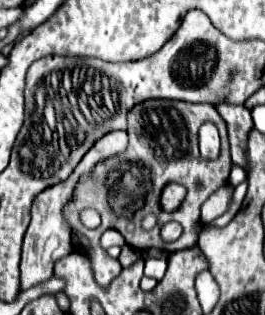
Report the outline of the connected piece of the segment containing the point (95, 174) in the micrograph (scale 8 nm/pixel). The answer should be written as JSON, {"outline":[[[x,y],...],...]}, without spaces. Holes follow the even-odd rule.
{"outline":[[[149,99],[143,103],[137,103],[127,115],[127,135],[129,135],[129,147],[121,151],[121,155],[113,155],[113,159],[103,159],[103,163],[97,163],[93,171],[77,183],[73,189],[73,195],[69,197],[69,203],[65,203],[65,223],[71,231],[81,233],[89,243],[83,247],[83,255],[93,259],[93,253],[97,249],[97,259],[99,255],[99,237],[107,229],[119,231],[125,241],[131,247],[137,249],[151,249],[159,247],[165,249],[167,253],[175,253],[181,249],[189,249],[197,245],[199,233],[197,225],[201,223],[199,209],[201,205],[209,199],[211,193],[215,193],[219,187],[223,187],[229,179],[231,171],[231,155],[229,155],[229,141],[227,141],[227,131],[225,131],[225,121],[217,113],[213,105],[207,103],[185,103],[185,101],[167,101],[167,99]],[[211,121],[217,125],[219,135],[221,135],[221,155],[215,161],[205,161],[199,155],[197,147],[197,131],[199,127]],[[169,183],[179,183],[187,185],[187,197],[183,199],[181,207],[167,213],[161,209],[159,199],[163,189]],[[85,207],[93,207],[101,215],[101,225],[97,229],[87,229],[79,221],[79,211]],[[147,213],[155,213],[159,223],[151,231],[141,229],[141,219]],[[177,221],[183,225],[183,235],[173,241],[165,243],[161,239],[161,225]]]}

